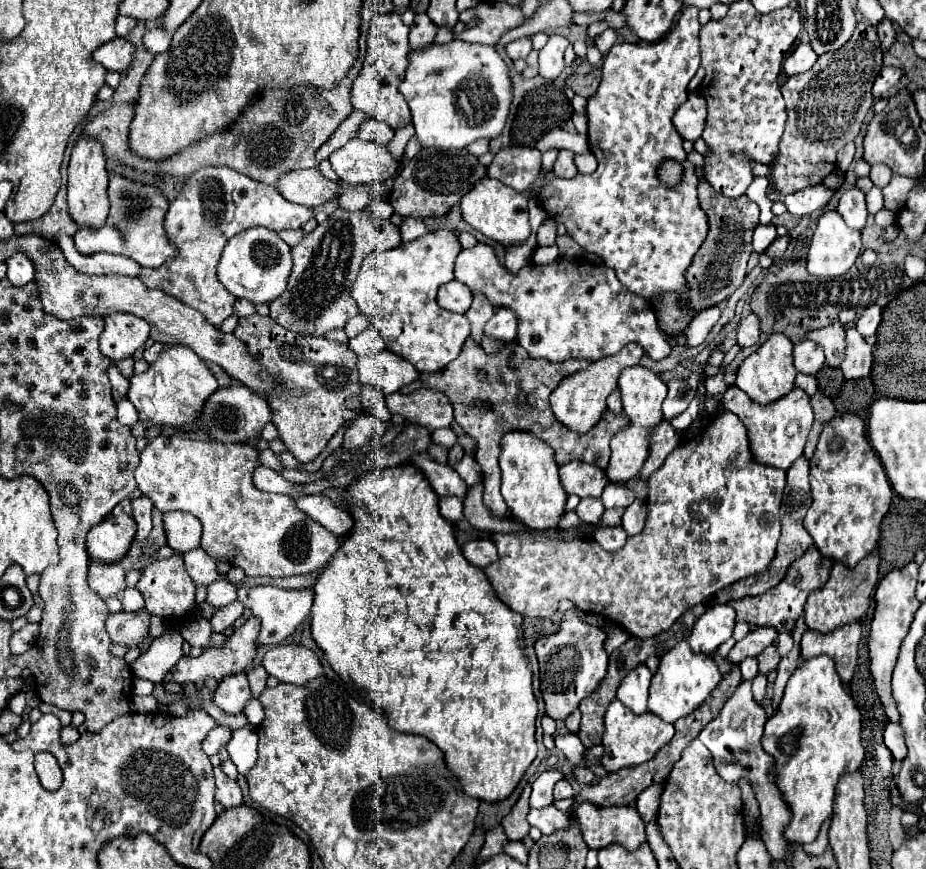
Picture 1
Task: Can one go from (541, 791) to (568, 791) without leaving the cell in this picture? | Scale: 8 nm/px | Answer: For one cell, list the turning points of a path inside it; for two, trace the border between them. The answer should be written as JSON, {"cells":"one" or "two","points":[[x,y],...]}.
{"cells":"two","points":[[555,801],[553,799],[554,786],[556,785],[556,782],[559,782],[565,775]]}

